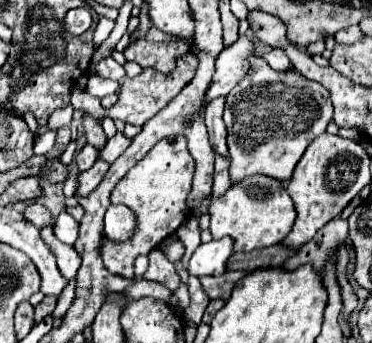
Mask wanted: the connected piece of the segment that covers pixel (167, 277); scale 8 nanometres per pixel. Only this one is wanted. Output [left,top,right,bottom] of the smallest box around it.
[143,249,181,291]

